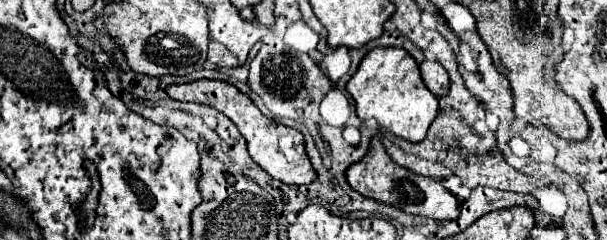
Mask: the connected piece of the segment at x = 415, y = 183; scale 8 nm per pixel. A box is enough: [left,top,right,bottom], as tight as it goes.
[345,140,459,220]

